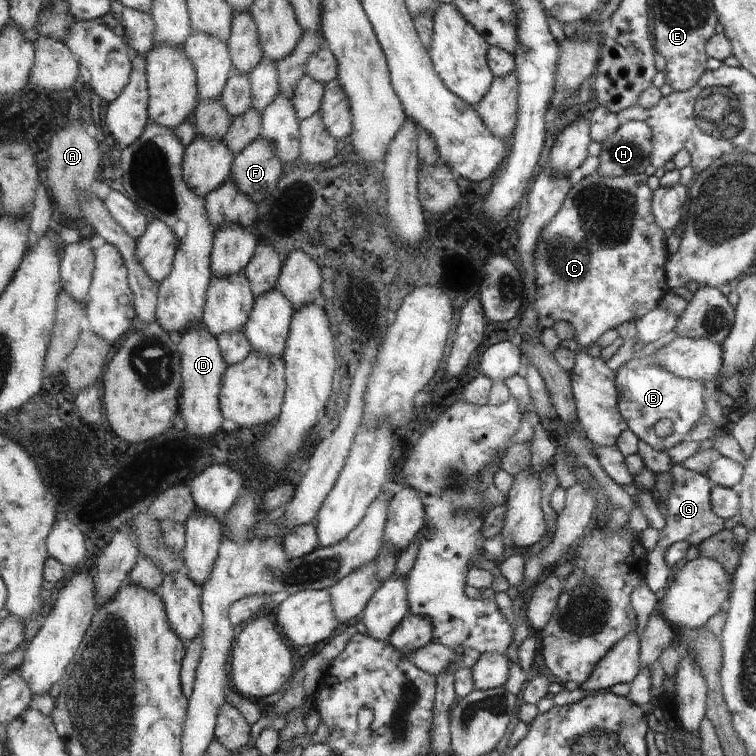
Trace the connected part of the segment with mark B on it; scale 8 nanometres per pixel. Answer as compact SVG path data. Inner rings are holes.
M652 355L627 360L619 366L614 376L617 412L638 441L645 442L656 452L665 452L684 441L690 433L691 426L704 415L701 381L677 378L675 374L669 374ZM661 419L667 419L671 423L671 434L666 438L658 438L653 430L654 424Z

